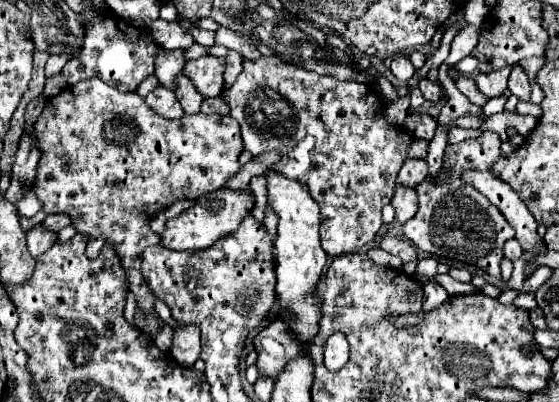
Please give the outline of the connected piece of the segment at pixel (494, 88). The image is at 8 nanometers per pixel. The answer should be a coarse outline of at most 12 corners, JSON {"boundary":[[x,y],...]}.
{"boundary":[[511,67],[475,77],[487,99],[507,89]]}

